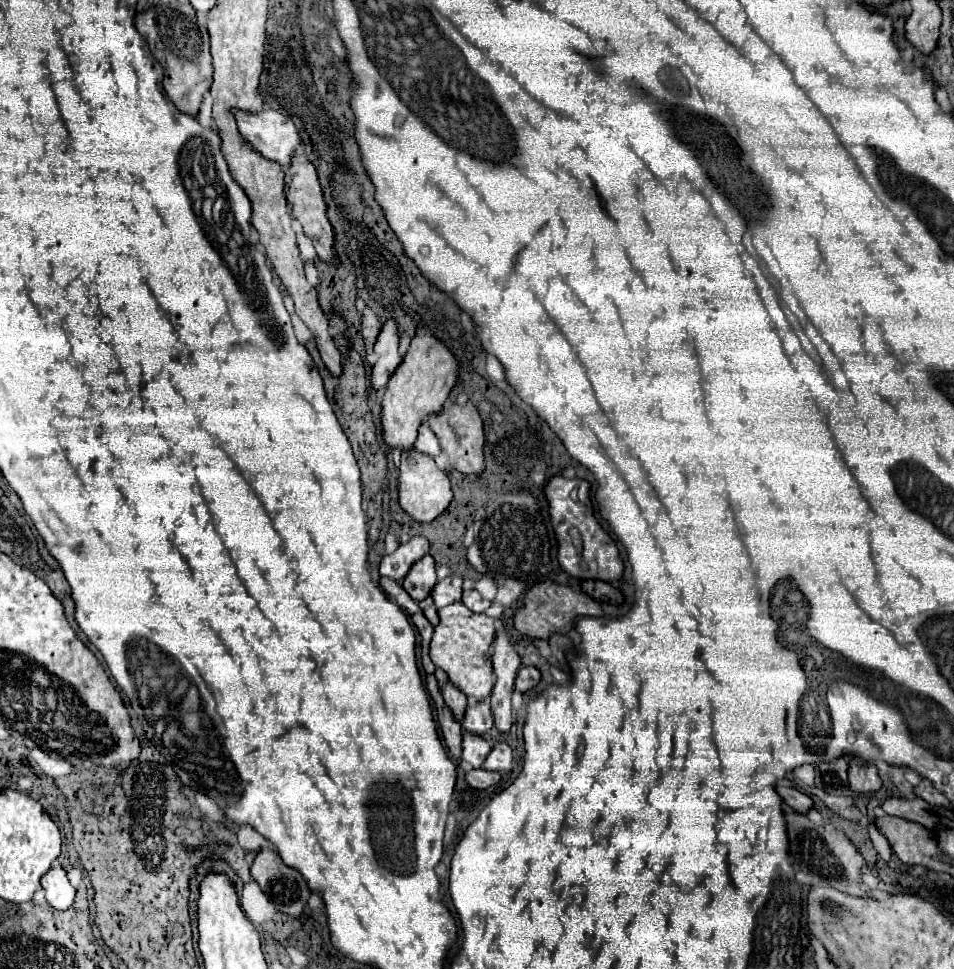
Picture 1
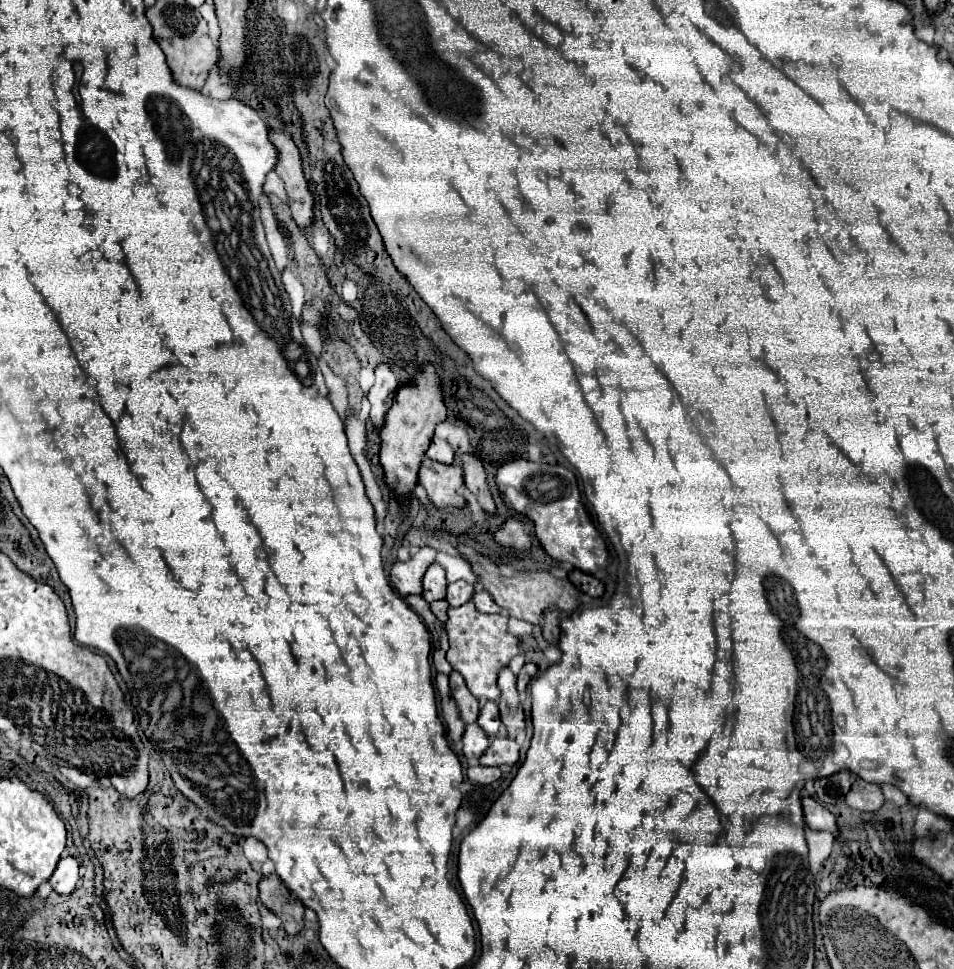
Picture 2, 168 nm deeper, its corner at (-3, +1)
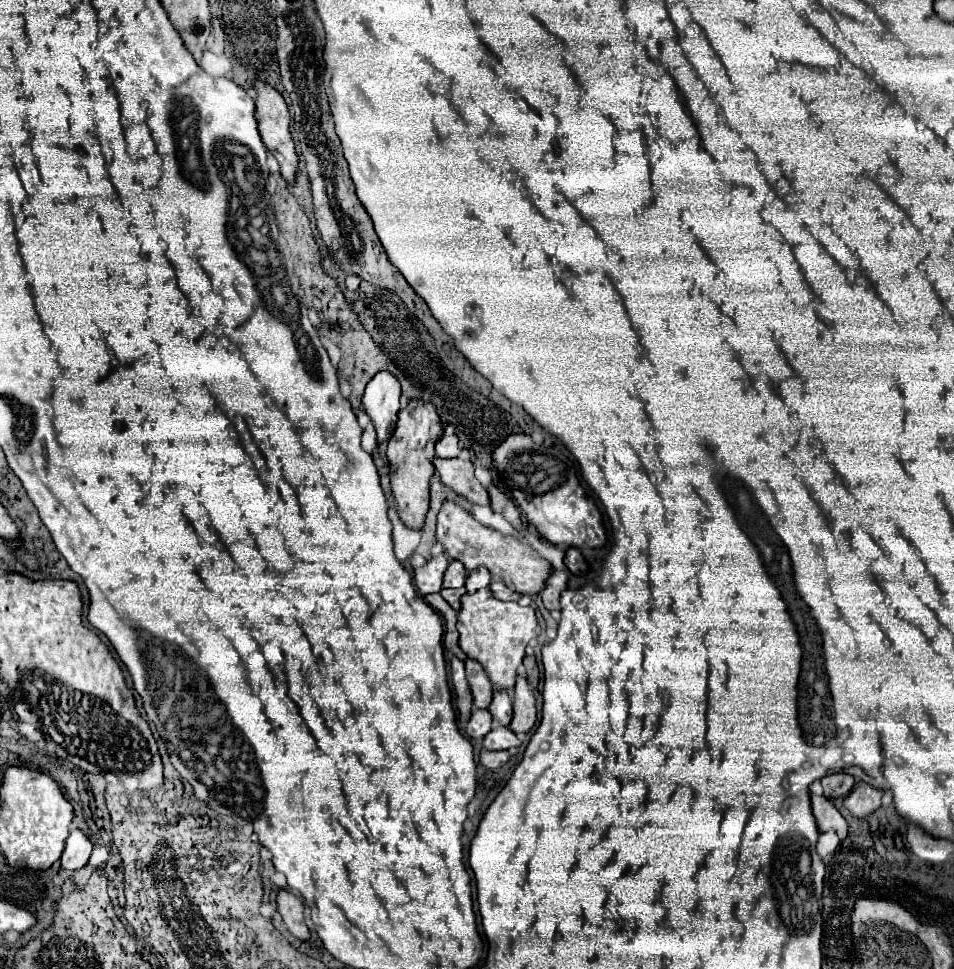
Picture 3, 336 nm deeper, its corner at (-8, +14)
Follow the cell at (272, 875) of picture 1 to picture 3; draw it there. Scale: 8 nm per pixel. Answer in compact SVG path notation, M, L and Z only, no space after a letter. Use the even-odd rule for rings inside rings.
M280 890L276 902L278 902L278 912L282 914L282 920L288 926L290 934L294 938L302 940L302 942L308 942L310 940L310 930L304 924L304 904L302 904L302 898L292 894L292 892Z

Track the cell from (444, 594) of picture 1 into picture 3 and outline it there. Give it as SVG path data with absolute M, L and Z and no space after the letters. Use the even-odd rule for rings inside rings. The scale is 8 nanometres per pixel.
M476 568L468 574L468 580L466 580L466 590L472 594L480 588L486 588L490 586L490 572L486 568Z

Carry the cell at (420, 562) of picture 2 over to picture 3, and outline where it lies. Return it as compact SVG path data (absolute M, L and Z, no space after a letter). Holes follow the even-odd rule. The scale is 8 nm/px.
M444 554L428 560L422 568L416 568L414 570L414 582L418 586L418 592L422 596L440 592L442 590L442 578L444 578L446 568L448 568L448 558Z

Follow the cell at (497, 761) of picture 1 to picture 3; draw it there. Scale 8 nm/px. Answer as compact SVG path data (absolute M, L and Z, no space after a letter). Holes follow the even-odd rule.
M494 726L488 736L484 736L484 746L488 750L508 750L512 746L520 746L520 740L510 728Z

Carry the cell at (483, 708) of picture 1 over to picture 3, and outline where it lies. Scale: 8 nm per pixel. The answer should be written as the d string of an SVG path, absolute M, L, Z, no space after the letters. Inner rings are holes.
M494 690L492 704L488 708L494 716L494 722L500 726L508 726L512 720L512 700L504 690Z

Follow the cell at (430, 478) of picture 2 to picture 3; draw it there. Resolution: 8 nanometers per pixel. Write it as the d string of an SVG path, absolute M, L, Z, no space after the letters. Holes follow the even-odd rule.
M436 458L434 468L436 468L440 480L446 486L450 486L456 494L466 496L474 504L482 504L482 506L490 504L490 496L482 488L482 484L478 482L478 478L474 476L474 466L472 466L470 460L460 460L460 458L442 460L442 458Z

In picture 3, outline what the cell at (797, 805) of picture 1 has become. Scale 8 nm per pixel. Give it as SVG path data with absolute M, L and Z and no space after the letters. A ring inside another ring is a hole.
M812 794L812 810L814 810L814 816L816 816L816 822L818 822L820 832L834 830L840 840L846 838L848 824L842 818L842 814L836 810L836 806L826 796Z

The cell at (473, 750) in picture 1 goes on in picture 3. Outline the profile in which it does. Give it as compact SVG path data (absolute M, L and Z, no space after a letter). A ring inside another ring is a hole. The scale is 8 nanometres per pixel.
M474 708L472 710L472 718L466 726L466 734L474 740L480 740L484 738L488 732L492 730L492 714L488 710L480 710L480 708Z

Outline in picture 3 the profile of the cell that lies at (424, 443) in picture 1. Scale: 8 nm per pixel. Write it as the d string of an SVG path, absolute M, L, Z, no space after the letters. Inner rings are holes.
M442 436L436 442L436 456L438 458L456 458L460 454L458 438L456 436Z

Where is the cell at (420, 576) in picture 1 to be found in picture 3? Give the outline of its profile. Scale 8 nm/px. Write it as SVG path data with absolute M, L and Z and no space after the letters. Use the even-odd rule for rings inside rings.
M452 560L446 574L444 574L444 588L460 588L460 586L464 586L466 576L468 576L468 570L464 568L464 564Z

